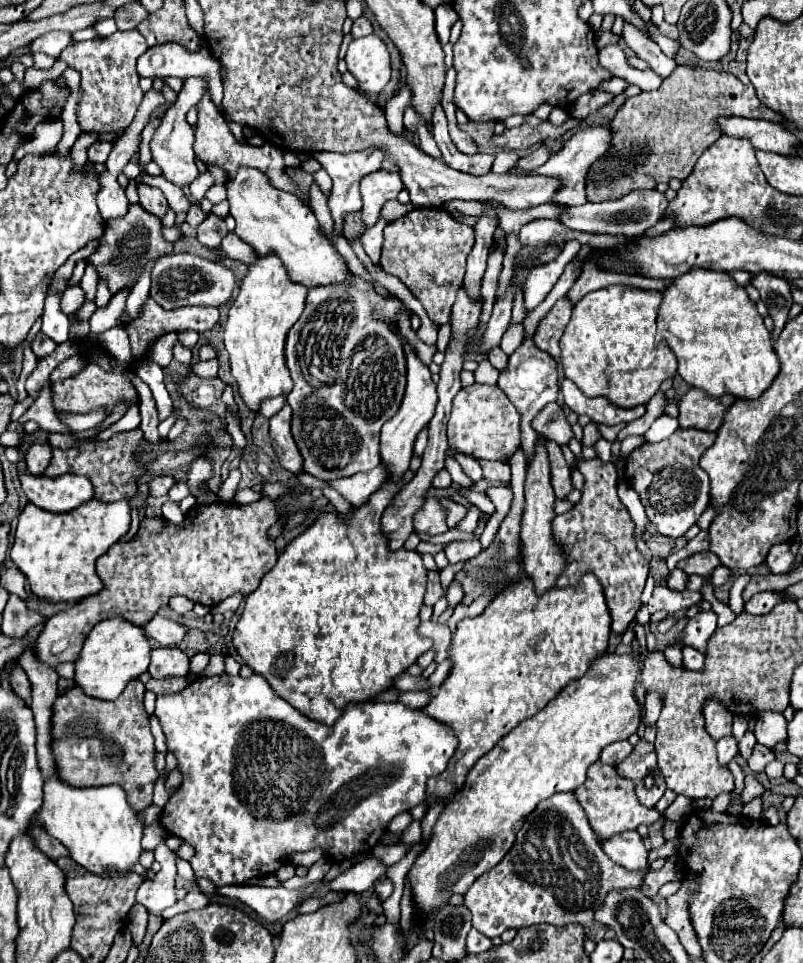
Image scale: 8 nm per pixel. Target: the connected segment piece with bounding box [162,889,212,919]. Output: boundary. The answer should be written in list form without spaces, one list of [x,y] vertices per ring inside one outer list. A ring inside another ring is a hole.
[[[190,889],[184,899],[180,899],[176,905],[168,907],[166,911],[162,911],[162,917],[170,919],[170,917],[174,917],[178,913],[186,913],[186,911],[192,911],[192,909],[202,909],[202,907],[206,907],[210,903],[212,901],[210,901],[210,897],[206,893],[202,893],[200,889]]]

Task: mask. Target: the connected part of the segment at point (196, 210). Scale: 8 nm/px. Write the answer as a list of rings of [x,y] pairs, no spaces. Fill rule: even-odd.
[[[192,205],[190,209],[188,209],[188,215],[186,215],[186,223],[190,225],[190,227],[198,227],[202,221],[206,219],[206,213],[198,207],[198,205]]]

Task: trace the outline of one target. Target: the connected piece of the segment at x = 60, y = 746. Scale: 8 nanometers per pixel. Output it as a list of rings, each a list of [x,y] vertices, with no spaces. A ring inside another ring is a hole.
[[[134,679],[114,701],[98,701],[86,697],[78,687],[56,697],[54,711],[54,759],[60,777],[74,787],[120,785],[128,793],[128,801],[136,811],[152,805],[152,789],[158,779],[154,763],[154,737],[150,731],[150,715],[144,709],[146,687]]]

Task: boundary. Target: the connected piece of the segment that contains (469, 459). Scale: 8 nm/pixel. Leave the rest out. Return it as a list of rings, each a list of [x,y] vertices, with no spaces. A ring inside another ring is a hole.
[[[456,454],[454,455],[454,459],[462,465],[462,469],[464,469],[464,473],[472,479],[472,481],[478,481],[478,479],[482,479],[482,467],[478,465],[478,459],[472,456],[467,456],[464,454]]]

